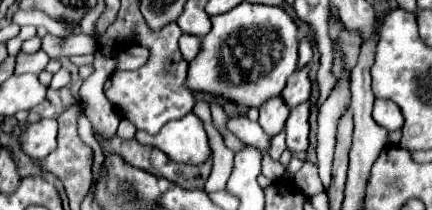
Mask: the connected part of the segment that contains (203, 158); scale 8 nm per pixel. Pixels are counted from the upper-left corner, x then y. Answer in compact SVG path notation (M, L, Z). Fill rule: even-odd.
M188 113L176 121L168 121L156 135L136 131L136 139L144 145L158 147L176 163L202 165L210 159L206 131L194 113Z

